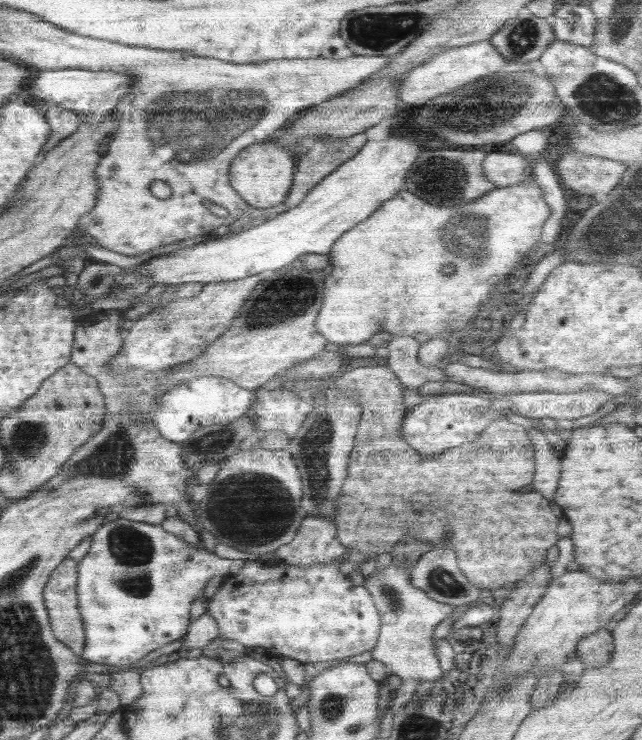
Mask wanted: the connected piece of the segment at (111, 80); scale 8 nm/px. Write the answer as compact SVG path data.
M89 69L38 70L36 76L26 84L30 96L40 98L77 112L84 125L96 125L115 109L117 102L130 92L134 77L112 71L90 71Z

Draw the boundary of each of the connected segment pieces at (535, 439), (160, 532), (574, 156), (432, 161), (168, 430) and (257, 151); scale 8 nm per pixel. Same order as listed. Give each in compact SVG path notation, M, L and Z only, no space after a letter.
M533 427L526 429L532 446L534 447L536 460L536 474L532 480L532 490L540 492L549 501L554 501L554 493L559 485L561 475L560 454L548 443L544 433Z
M120 516L116 521L104 521L93 535L90 549L78 562L76 592L78 612L85 628L85 645L81 657L88 662L126 668L140 658L184 636L191 622L192 602L201 596L214 576L234 576L247 559L219 558L206 548L198 549L178 536L166 532L160 525Z
M569 151L556 164L561 182L582 196L601 198L616 188L626 169L622 161Z
M482 150L423 151L410 167L403 188L436 208L456 208L462 204L470 204L497 187L485 177L485 172L482 172L484 156L486 152Z
M201 376L185 380L160 395L156 409L149 412L149 421L166 440L182 442L201 428L218 423L228 424L242 415L249 414L254 396L254 391L240 388L233 380L218 376Z
M277 137L256 143L240 151L229 164L231 187L248 204L256 209L278 206L288 196L293 183L296 161L295 155L278 142Z

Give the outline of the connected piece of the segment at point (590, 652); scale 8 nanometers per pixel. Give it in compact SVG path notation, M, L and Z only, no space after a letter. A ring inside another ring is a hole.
M606 625L601 626L598 631L580 639L576 647L581 661L586 667L598 667L602 662L610 660L610 652L614 646L611 632L608 632Z

